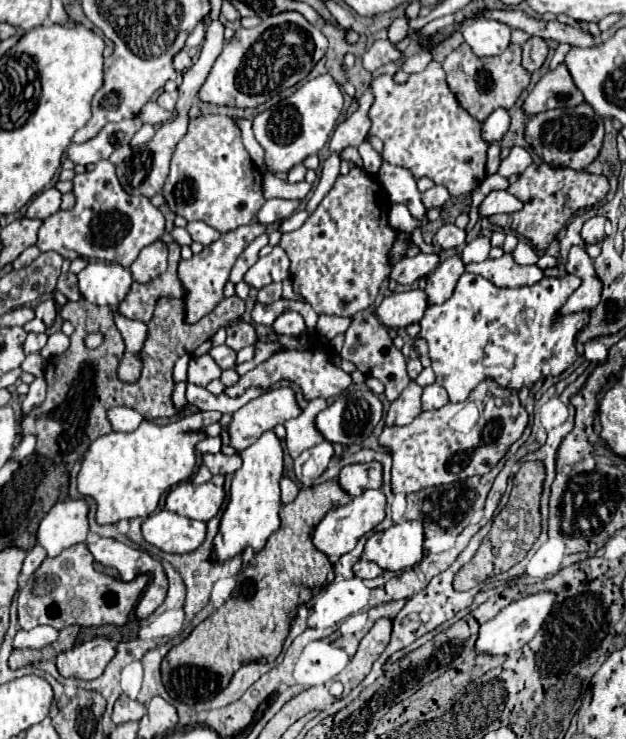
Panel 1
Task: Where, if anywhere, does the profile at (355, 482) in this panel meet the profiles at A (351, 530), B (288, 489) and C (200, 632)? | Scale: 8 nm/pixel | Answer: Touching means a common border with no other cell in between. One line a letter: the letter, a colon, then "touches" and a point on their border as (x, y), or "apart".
A: touches (365, 491)
B: apart
C: touches (343, 489)

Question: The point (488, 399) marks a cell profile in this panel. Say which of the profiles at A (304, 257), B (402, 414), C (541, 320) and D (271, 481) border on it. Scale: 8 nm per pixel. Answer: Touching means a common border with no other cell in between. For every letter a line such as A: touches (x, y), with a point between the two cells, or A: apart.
A: apart
B: touches (404, 425)
C: touches (495, 381)
D: apart

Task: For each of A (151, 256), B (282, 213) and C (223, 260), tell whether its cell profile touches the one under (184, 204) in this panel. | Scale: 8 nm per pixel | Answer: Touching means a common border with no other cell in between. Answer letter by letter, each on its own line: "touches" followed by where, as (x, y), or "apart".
A: apart
B: touches (259, 209)
C: touches (238, 227)

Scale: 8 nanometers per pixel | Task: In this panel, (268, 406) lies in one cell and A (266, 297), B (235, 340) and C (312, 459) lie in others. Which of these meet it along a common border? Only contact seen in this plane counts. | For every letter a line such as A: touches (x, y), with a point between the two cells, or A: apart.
A: apart
B: apart
C: apart

